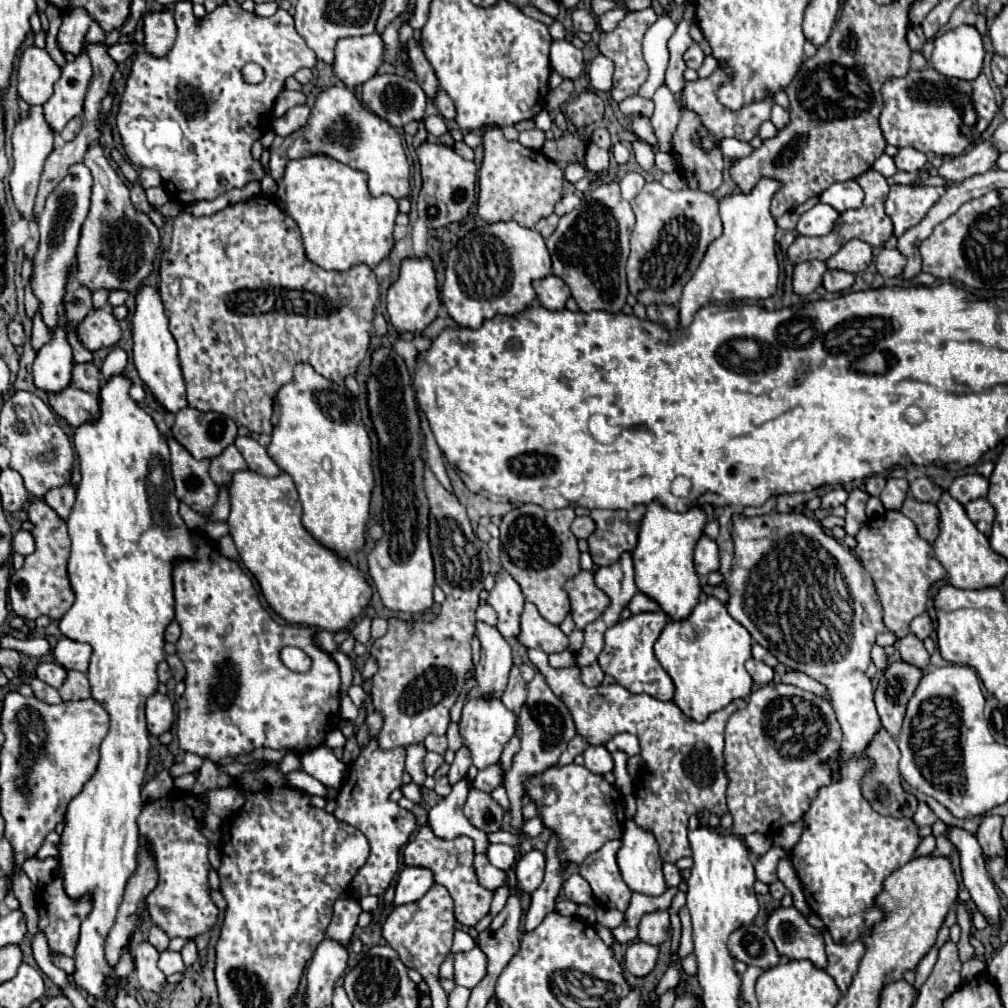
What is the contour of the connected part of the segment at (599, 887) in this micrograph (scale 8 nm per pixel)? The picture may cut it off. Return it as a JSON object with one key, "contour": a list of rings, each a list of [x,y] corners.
{"contour":[[[620,840],[606,842],[600,850],[592,852],[580,864],[580,874],[592,886],[594,896],[602,908],[616,908],[624,912],[630,904],[632,892],[624,884],[616,864],[618,848],[620,848]]]}

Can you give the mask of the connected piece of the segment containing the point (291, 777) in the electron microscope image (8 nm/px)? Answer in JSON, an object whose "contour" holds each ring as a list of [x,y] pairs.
{"contour":[[[302,770],[288,772],[288,776],[284,776],[284,780],[286,780],[292,788],[304,790],[304,792],[314,794],[314,796],[324,796],[324,798],[330,798],[330,800],[334,800],[334,798],[338,796],[338,792],[336,792],[336,790],[322,786],[316,778],[308,776],[308,774],[306,774],[306,772],[302,772]]]}

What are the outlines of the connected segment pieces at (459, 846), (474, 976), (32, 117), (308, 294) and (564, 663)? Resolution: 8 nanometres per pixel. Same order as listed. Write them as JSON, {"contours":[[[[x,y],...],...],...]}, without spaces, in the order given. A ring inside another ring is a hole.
{"contours":[[[[430,826],[420,828],[418,834],[404,848],[404,864],[406,866],[424,866],[424,868],[432,870],[434,882],[444,886],[454,900],[456,920],[466,928],[476,926],[488,914],[490,902],[492,902],[492,896],[494,896],[494,892],[484,890],[484,886],[480,886],[472,862],[474,862],[474,842],[472,842],[472,838],[458,836],[454,840],[442,840],[442,838],[436,838],[432,834]]],[[[474,946],[470,952],[458,952],[454,956],[454,982],[466,988],[474,988],[486,974],[486,954]]],[[[32,106],[28,116],[22,116],[20,122],[14,128],[12,134],[12,144],[14,144],[14,168],[10,174],[10,192],[14,198],[14,206],[20,212],[22,218],[30,220],[32,218],[32,206],[34,206],[34,198],[36,198],[36,190],[38,190],[38,182],[40,182],[40,174],[42,174],[42,166],[48,158],[48,154],[52,152],[52,142],[54,142],[54,132],[50,130],[50,126],[44,120],[44,112],[42,106]]],[[[262,194],[254,196],[252,200],[232,204],[230,208],[224,208],[222,212],[214,214],[212,218],[208,218],[208,216],[194,218],[194,216],[182,212],[174,220],[172,244],[164,252],[164,258],[162,258],[162,264],[160,264],[160,298],[162,298],[162,304],[164,304],[164,312],[170,320],[170,332],[174,336],[176,344],[178,344],[178,358],[180,358],[180,368],[182,368],[182,376],[184,376],[184,382],[186,382],[188,406],[192,406],[196,410],[202,410],[202,412],[210,412],[210,410],[220,412],[220,414],[232,418],[238,426],[244,426],[244,428],[248,428],[250,432],[256,432],[256,434],[270,434],[272,432],[272,424],[270,424],[272,402],[274,402],[274,396],[280,390],[280,386],[292,380],[294,364],[306,362],[316,372],[320,372],[324,378],[328,378],[336,384],[342,384],[346,376],[352,376],[356,372],[356,366],[368,354],[370,328],[372,328],[372,318],[374,318],[374,304],[376,304],[378,296],[380,296],[378,278],[374,276],[374,272],[366,264],[358,264],[358,266],[350,268],[348,272],[326,272],[326,270],[318,268],[316,264],[312,264],[304,256],[304,246],[302,246],[302,238],[300,238],[300,230],[298,230],[296,222],[288,214],[284,214],[270,198],[266,198]],[[246,206],[260,208],[260,210],[248,212],[248,210],[244,210]],[[222,340],[234,340],[234,342],[240,340],[242,344],[236,342],[234,350],[220,350],[218,344]]],[[[564,650],[564,652],[550,656],[550,666],[554,666],[554,668],[568,668],[568,666],[574,666],[574,664],[576,664],[576,658],[570,650]]]]}

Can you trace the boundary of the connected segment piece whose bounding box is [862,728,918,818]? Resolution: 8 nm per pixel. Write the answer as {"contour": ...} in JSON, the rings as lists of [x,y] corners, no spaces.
{"contour":[[[880,728],[878,736],[874,738],[874,742],[868,746],[868,756],[874,760],[874,770],[864,778],[862,782],[862,794],[864,798],[870,802],[870,806],[882,814],[882,816],[892,816],[892,818],[912,818],[912,814],[916,812],[918,800],[914,798],[914,794],[906,792],[902,788],[902,780],[900,780],[900,772],[898,772],[898,760],[900,760],[900,750],[898,750],[898,742],[896,738],[892,738],[884,728]]]}

